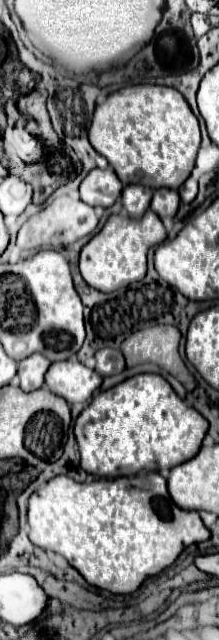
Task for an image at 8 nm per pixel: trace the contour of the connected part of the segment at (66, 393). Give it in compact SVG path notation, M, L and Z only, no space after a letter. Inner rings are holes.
M76 359L52 363L46 373L46 385L52 393L64 397L68 403L88 401L100 387L102 377Z

